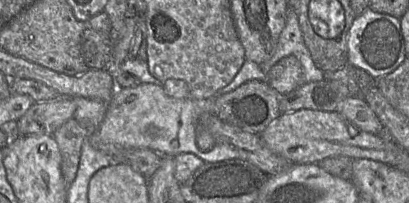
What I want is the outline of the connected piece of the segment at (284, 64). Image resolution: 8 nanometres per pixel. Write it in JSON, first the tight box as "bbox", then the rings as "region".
{"bbox":[267,55,306,96],"region":[[[293,55],[282,58],[267,74],[267,82],[280,96],[297,89],[306,83],[300,61]]]}

